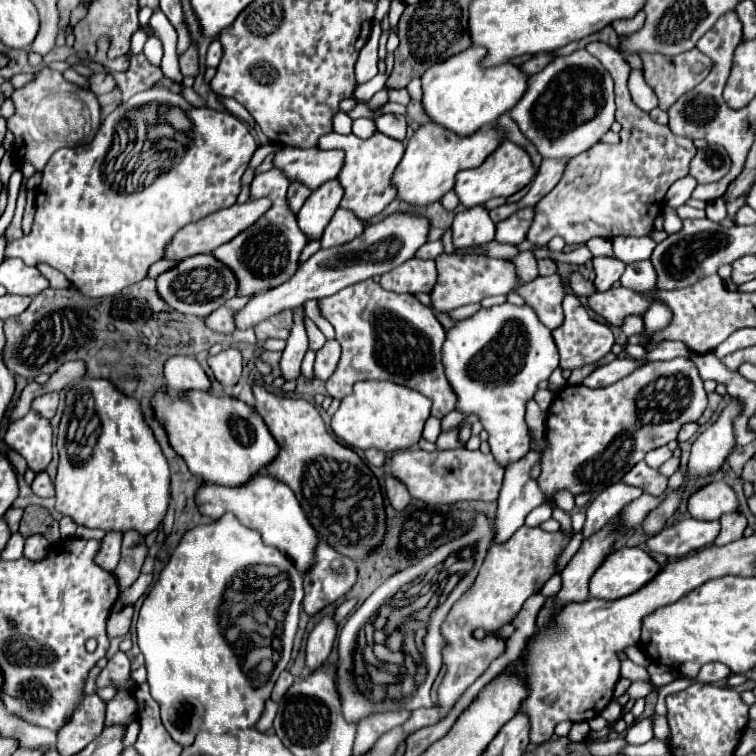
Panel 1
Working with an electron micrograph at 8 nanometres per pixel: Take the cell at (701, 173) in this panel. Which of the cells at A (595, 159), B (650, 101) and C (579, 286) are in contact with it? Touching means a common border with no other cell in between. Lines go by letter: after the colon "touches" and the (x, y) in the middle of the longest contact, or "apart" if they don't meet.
A: touches (690, 160)
B: apart
C: apart

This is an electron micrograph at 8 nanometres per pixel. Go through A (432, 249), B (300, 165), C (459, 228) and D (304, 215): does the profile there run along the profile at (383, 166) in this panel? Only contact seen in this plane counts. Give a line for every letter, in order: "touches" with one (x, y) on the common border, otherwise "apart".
A: apart
B: touches (338, 148)
C: apart
D: touches (342, 191)

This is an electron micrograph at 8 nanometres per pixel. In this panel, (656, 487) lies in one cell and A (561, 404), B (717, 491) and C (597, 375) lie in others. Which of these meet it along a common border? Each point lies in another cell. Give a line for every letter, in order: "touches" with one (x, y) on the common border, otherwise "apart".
A: touches (631, 468)
B: apart
C: apart

